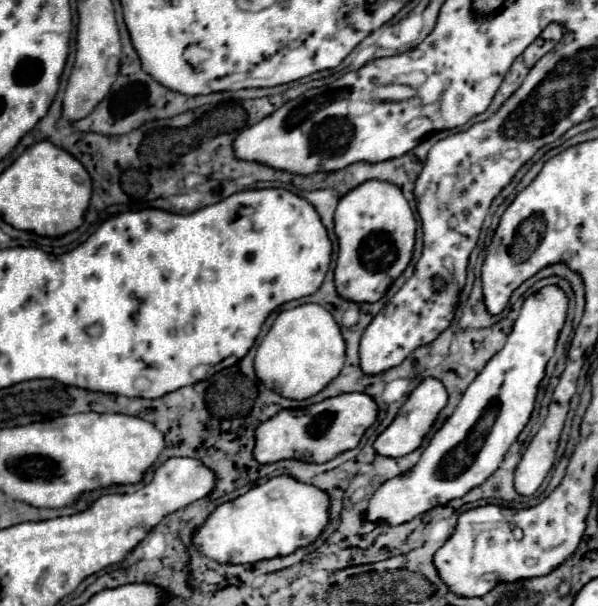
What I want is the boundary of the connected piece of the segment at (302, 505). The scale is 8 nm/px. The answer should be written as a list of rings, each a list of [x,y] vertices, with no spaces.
[[[272,477],[264,485],[218,505],[206,521],[192,533],[194,547],[218,563],[256,563],[280,555],[290,555],[298,547],[310,545],[328,523],[328,495],[292,477]]]

